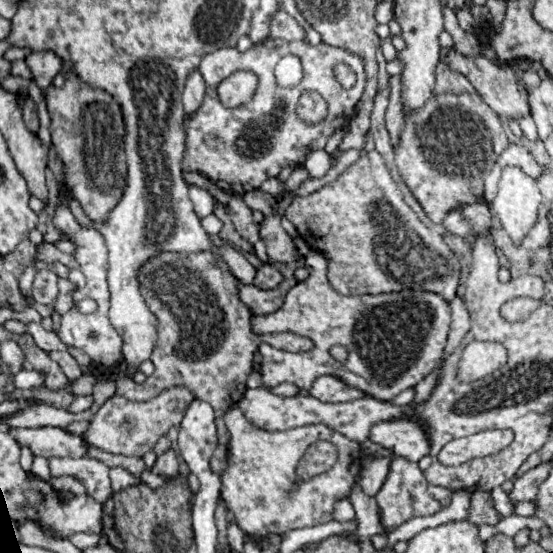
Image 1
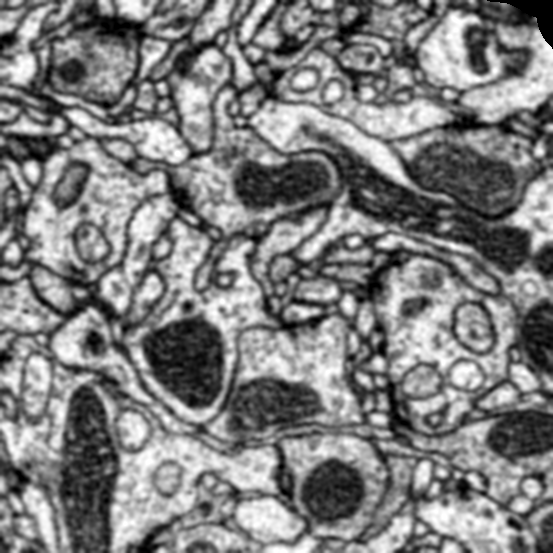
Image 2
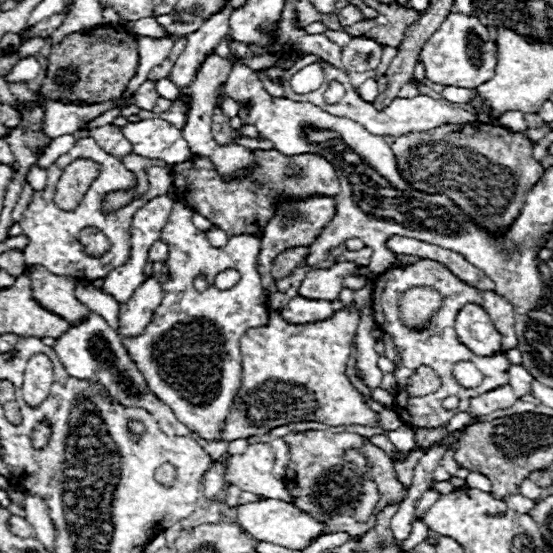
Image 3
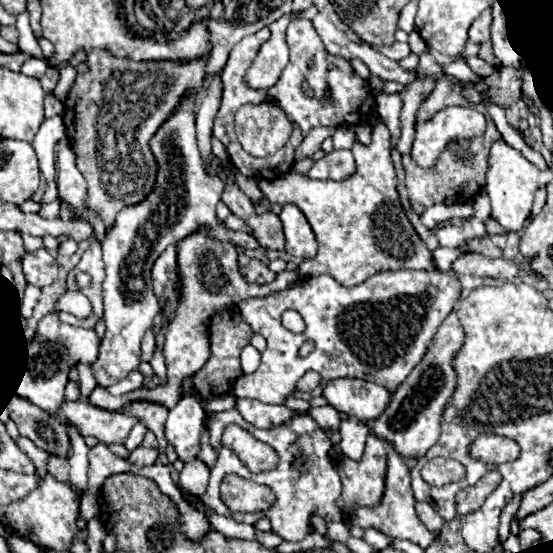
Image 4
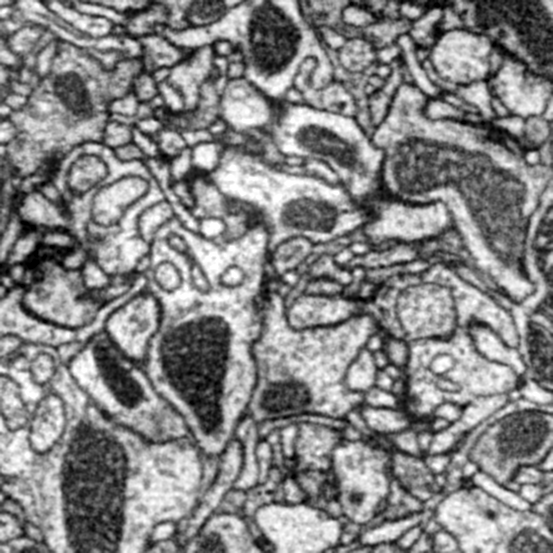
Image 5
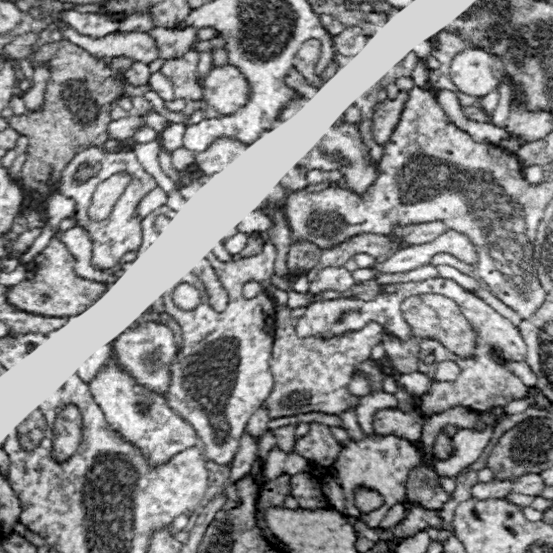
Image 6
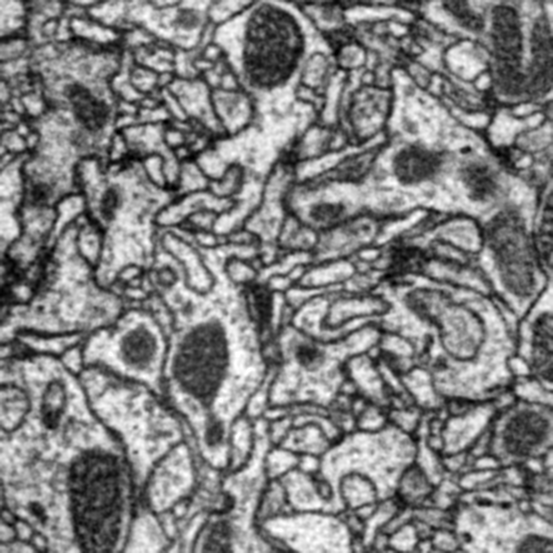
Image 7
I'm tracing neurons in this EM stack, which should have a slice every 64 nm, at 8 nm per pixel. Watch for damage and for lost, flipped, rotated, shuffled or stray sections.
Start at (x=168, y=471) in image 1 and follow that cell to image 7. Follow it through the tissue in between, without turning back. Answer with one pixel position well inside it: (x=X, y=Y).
(x=145, y=80)

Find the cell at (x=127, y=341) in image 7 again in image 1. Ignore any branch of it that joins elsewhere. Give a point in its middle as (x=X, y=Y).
(x=328, y=388)

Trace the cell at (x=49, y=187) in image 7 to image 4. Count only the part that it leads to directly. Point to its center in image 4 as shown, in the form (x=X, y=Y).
(x=147, y=526)

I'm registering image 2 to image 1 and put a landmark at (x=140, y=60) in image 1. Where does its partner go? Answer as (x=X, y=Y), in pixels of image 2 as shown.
(x=532, y=244)

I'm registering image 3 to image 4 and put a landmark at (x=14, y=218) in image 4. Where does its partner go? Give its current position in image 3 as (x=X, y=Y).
(x=414, y=45)

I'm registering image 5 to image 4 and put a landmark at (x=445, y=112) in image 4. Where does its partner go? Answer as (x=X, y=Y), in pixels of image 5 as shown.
(x=380, y=488)

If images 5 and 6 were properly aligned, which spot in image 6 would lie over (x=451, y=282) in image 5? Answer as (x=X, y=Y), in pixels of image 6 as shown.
(x=455, y=292)

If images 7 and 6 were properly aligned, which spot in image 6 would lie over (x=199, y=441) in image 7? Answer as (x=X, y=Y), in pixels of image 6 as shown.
(x=208, y=446)

